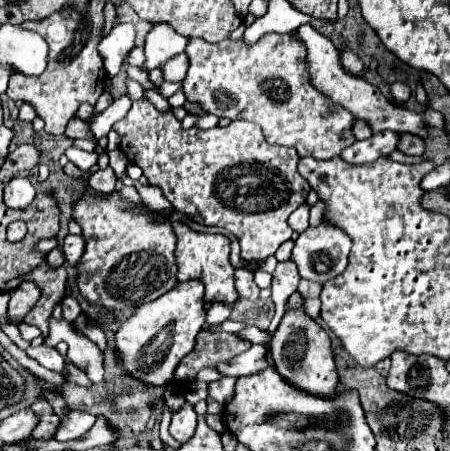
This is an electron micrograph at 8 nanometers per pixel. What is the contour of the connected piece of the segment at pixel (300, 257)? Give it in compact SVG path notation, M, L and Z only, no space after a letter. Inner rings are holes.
M322 218L322 222L316 228L310 226L308 230L304 230L304 234L298 236L296 246L292 250L292 260L296 262L302 278L324 284L326 280L346 270L350 248L352 248L352 240L348 238L348 234L344 234L344 230L340 230L338 226L332 226L326 218Z

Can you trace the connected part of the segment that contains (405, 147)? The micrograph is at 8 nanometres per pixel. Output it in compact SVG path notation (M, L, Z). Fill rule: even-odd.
M400 134L398 150L408 156L422 156L424 154L424 140L416 138L412 134Z

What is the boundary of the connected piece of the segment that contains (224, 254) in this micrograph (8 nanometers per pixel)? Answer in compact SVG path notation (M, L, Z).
M172 222L178 236L176 262L178 262L178 282L200 278L206 286L206 302L228 302L232 304L238 294L234 290L234 268L230 264L230 238L224 234L196 232L184 222Z

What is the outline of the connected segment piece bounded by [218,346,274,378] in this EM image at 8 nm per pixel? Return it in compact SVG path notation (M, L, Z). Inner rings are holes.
M252 346L250 350L242 352L240 356L232 358L228 364L220 364L218 370L224 376L244 376L244 374L256 374L260 370L266 370L272 364L272 352L268 346Z

